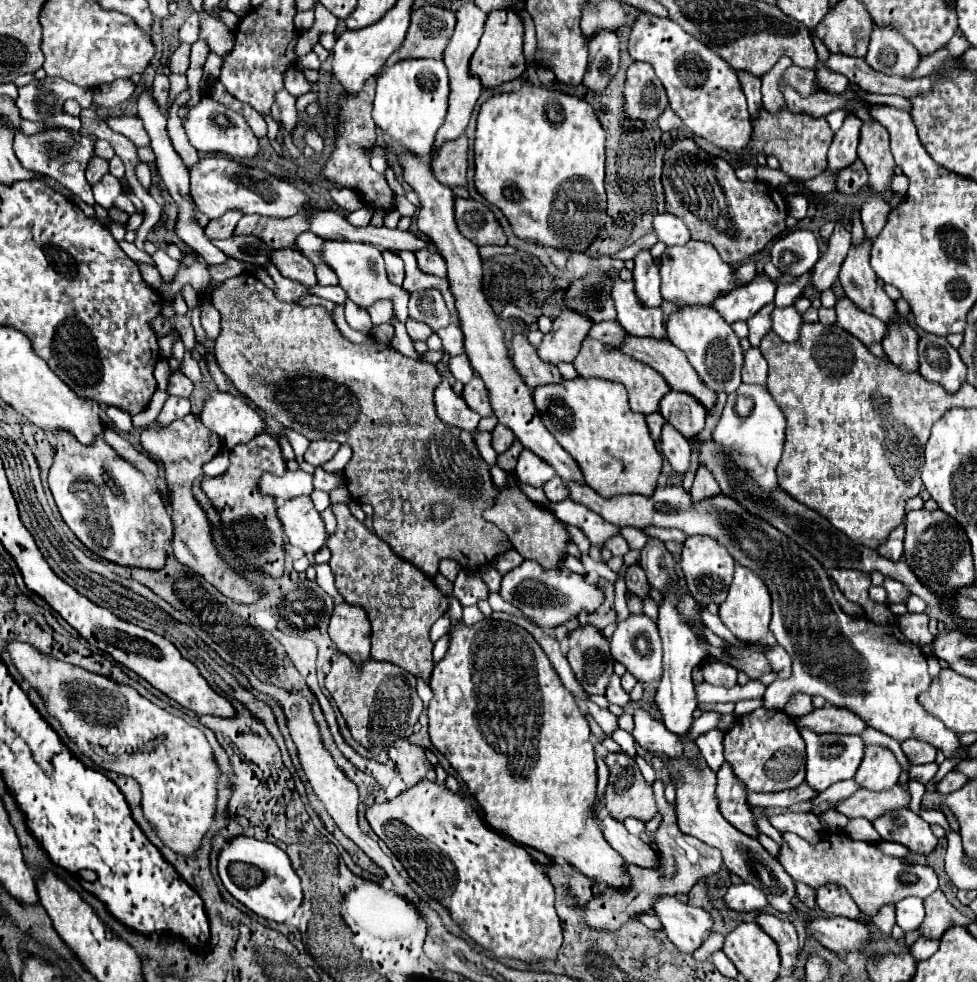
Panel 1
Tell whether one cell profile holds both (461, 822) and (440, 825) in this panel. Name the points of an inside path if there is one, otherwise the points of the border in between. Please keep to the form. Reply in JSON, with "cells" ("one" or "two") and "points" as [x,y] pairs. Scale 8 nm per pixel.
{"cells":"one","points":[[460,820]]}

